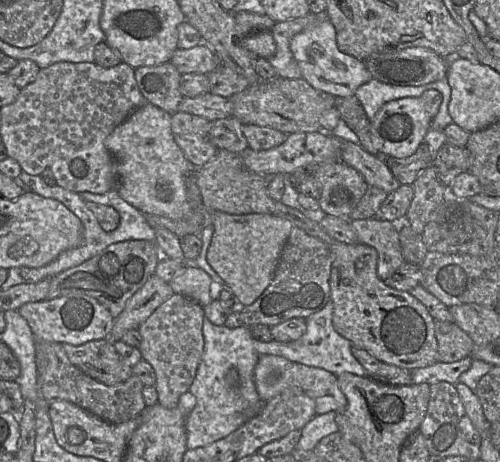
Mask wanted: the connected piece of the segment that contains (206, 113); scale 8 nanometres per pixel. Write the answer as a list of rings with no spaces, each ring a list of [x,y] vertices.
[[[205,93],[193,98],[183,98],[178,111],[194,114],[209,121],[232,117],[231,104],[228,98]]]

